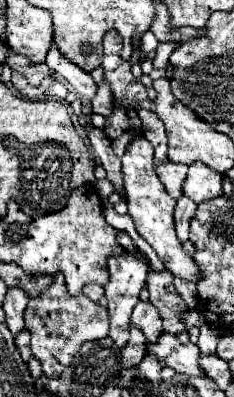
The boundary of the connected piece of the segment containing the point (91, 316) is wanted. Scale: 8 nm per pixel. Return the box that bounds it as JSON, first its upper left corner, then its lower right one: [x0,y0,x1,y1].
[25,273,109,377]

